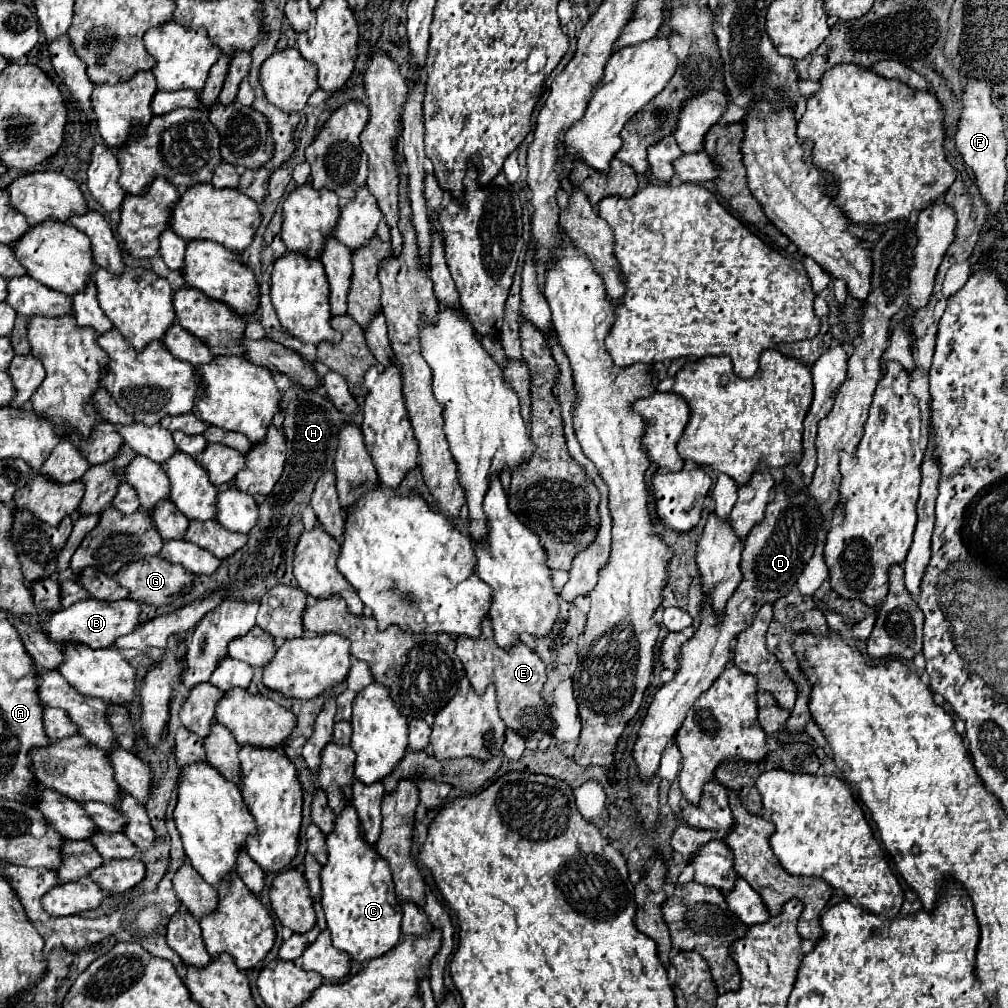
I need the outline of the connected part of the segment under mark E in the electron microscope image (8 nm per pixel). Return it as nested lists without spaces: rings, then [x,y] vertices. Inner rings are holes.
[[[489,619],[483,621],[481,629],[483,629],[483,633],[477,639],[457,637],[457,649],[455,649],[459,659],[463,661],[463,667],[467,671],[473,691],[483,695],[485,687],[489,683],[495,683],[497,701],[499,701],[499,717],[505,721],[505,725],[509,729],[523,733],[523,737],[531,737],[537,731],[549,733],[551,717],[545,707],[545,699],[541,697],[541,689],[547,681],[545,663],[541,661],[541,657],[537,657],[537,653],[533,653],[523,643],[515,645],[515,649],[511,649],[511,653],[503,653],[503,649],[499,649],[499,645],[495,645],[493,627],[491,627]],[[543,711],[547,711],[547,713],[543,713]]]

